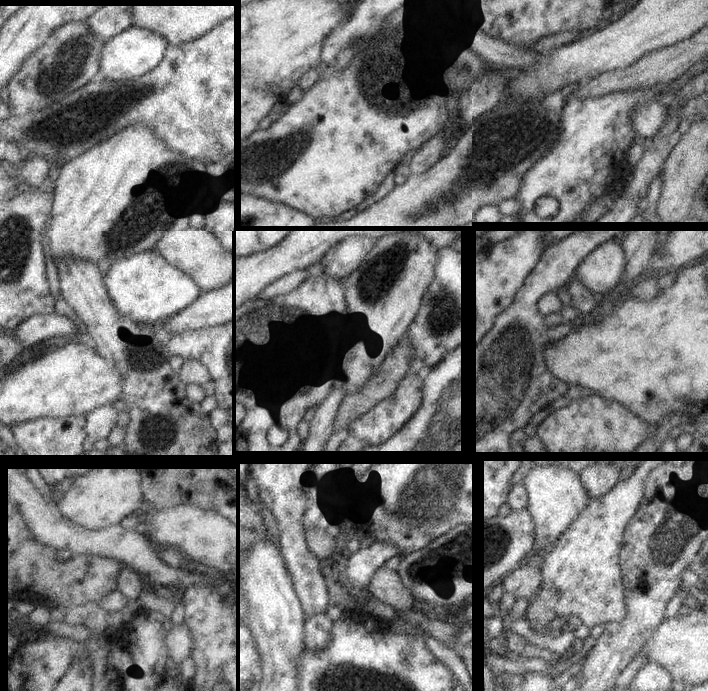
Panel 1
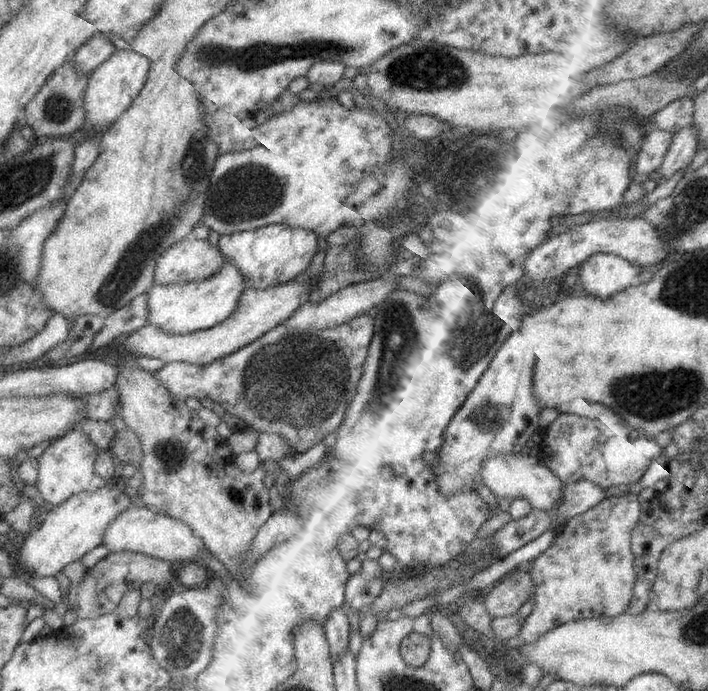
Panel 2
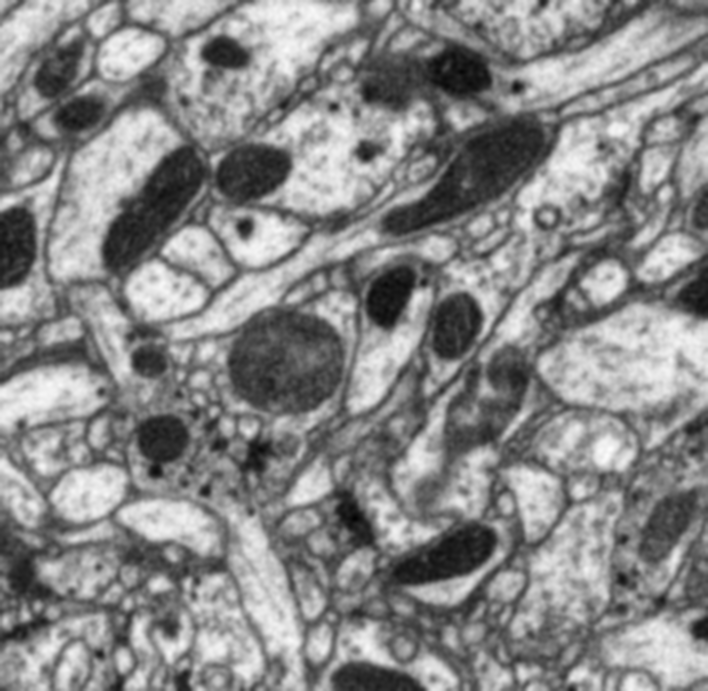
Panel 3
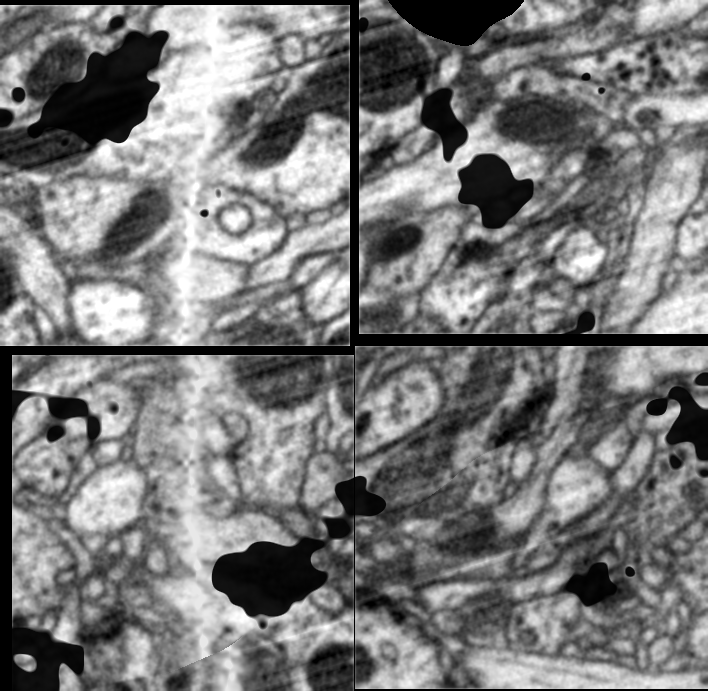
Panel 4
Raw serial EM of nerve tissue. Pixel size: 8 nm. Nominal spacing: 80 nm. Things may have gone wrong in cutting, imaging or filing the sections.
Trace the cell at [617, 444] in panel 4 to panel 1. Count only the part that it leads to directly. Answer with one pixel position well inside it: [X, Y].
[598, 480]

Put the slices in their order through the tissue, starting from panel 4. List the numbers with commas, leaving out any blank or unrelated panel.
4, 1, 3, 2

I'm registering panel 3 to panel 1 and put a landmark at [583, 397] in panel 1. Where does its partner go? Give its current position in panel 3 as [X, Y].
[580, 406]

